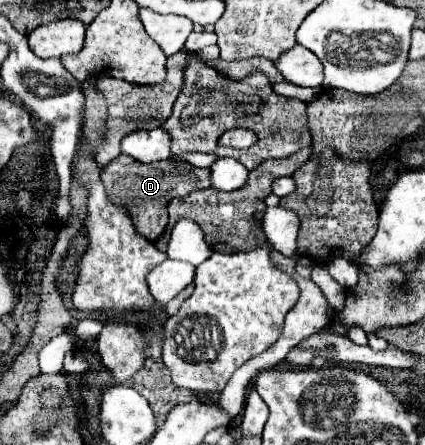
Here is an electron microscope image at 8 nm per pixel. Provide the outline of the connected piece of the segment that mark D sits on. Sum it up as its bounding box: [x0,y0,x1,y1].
[101,153,211,241]

